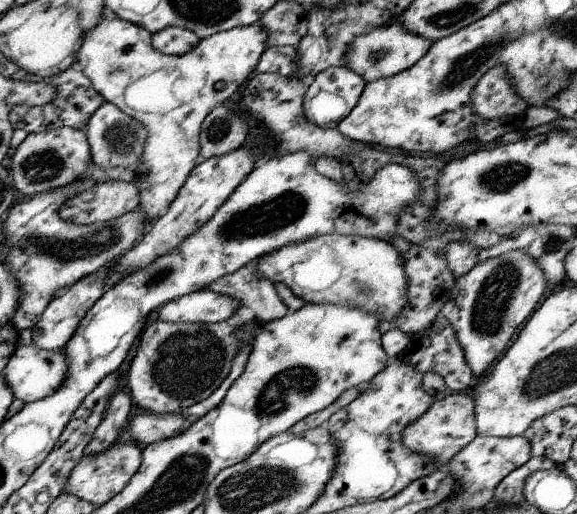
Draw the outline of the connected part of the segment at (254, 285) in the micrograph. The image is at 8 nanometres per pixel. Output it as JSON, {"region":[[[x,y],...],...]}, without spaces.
{"region":[[[260,258],[248,260],[231,274],[221,275],[207,285],[209,290],[229,295],[249,307],[258,321],[269,322],[280,319],[288,310],[280,301],[269,279],[257,276],[257,263]]]}

